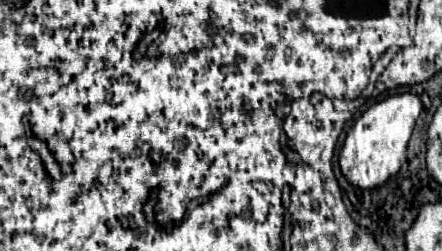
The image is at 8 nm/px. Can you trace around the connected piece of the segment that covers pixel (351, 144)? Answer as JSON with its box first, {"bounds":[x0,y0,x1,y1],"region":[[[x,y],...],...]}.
{"bounds":[338,92,422,188],"region":[[[408,92],[388,96],[386,100],[370,106],[348,130],[344,146],[340,150],[338,162],[344,178],[352,186],[374,188],[386,182],[390,176],[394,176],[406,158],[406,144],[410,140],[420,110],[422,110],[420,98]]]}

